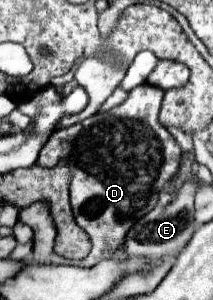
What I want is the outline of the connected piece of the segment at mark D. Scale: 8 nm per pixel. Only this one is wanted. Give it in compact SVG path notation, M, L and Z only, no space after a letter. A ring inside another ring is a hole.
M140 85L128 93L128 99L94 117L76 123L66 129L54 131L40 151L36 165L54 167L60 159L66 159L72 169L70 197L76 223L92 239L92 251L82 261L66 261L54 253L56 227L50 209L44 201L32 203L20 209L20 221L34 231L34 261L50 265L78 265L94 267L102 259L122 259L122 239L126 231L146 215L158 203L158 191L168 183L180 167L180 145L158 121L158 107L164 91L160 87Z

